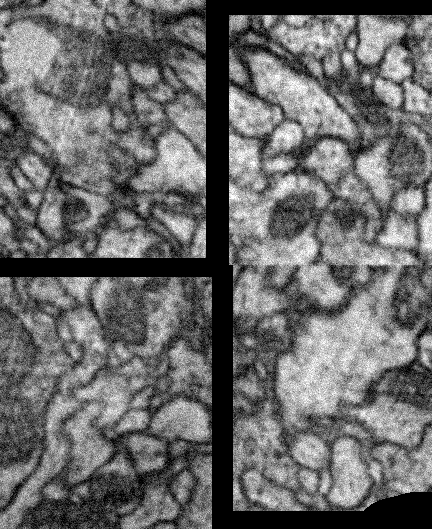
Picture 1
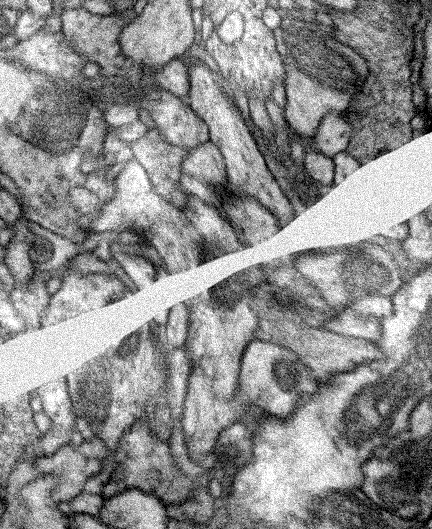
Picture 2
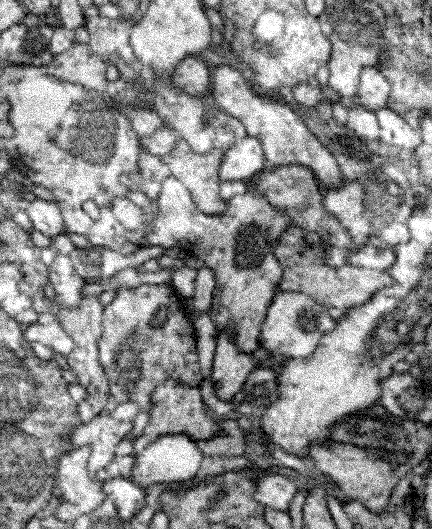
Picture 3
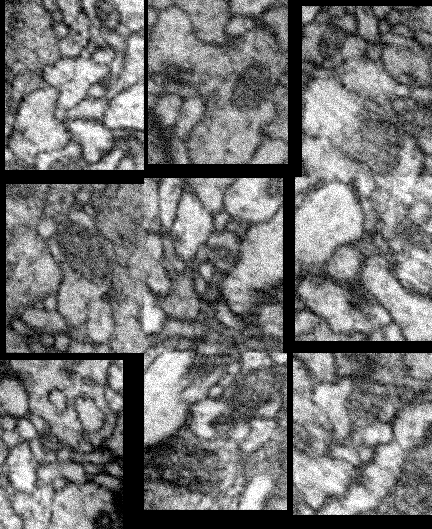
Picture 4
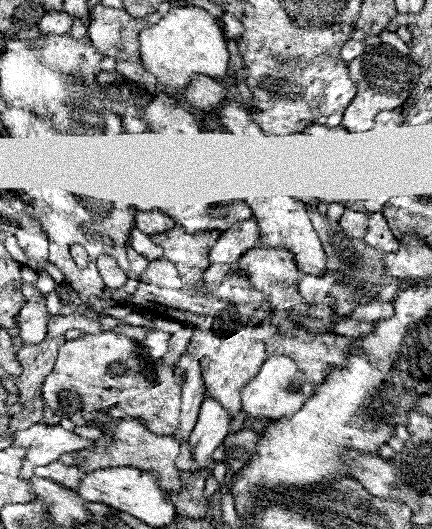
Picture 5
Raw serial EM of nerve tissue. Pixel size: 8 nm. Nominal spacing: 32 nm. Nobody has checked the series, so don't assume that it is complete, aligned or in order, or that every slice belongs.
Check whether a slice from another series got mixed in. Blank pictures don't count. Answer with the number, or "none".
none

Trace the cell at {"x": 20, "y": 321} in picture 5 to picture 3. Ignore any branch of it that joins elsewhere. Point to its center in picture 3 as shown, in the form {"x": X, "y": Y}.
{"x": 68, "y": 286}

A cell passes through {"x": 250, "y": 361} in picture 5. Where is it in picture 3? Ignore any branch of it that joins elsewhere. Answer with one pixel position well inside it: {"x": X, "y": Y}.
{"x": 239, "y": 248}

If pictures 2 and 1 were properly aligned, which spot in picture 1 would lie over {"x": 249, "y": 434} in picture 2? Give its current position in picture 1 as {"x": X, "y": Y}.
{"x": 291, "y": 325}

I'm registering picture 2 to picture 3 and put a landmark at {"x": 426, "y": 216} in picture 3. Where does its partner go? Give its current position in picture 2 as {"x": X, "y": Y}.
{"x": 412, "y": 295}

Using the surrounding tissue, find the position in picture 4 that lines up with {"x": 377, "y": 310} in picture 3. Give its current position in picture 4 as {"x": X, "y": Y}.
{"x": 355, "y": 507}

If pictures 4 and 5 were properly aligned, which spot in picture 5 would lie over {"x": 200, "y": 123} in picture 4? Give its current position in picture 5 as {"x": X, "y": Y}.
{"x": 186, "y": 354}

